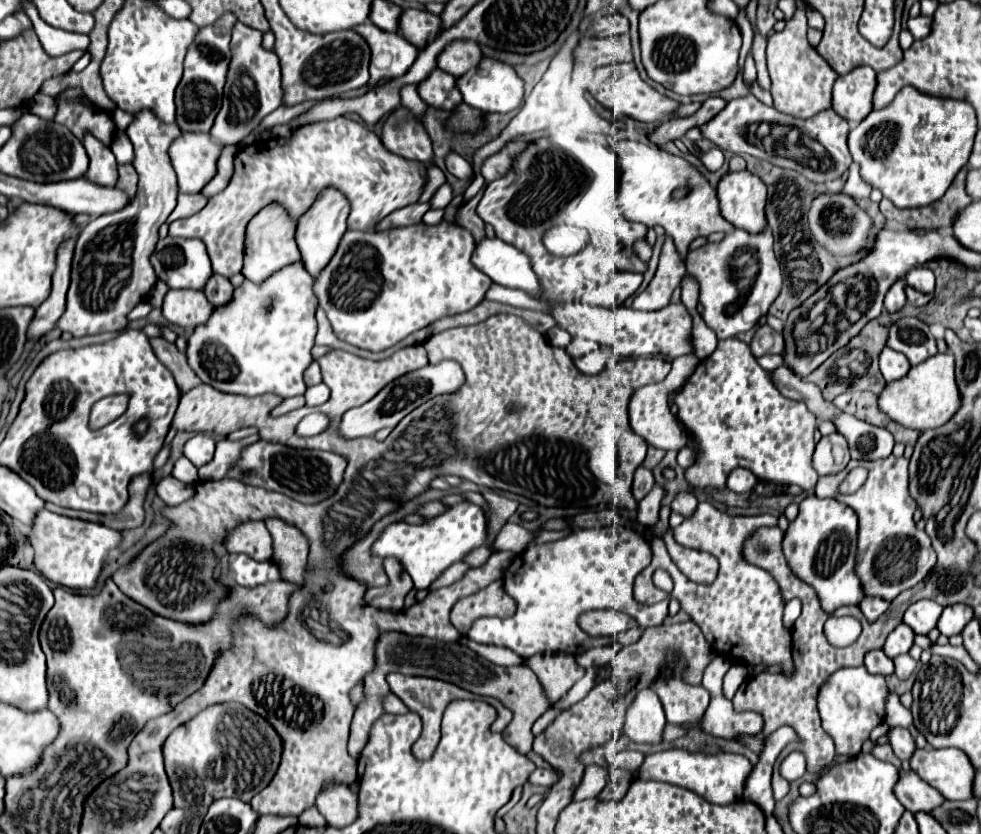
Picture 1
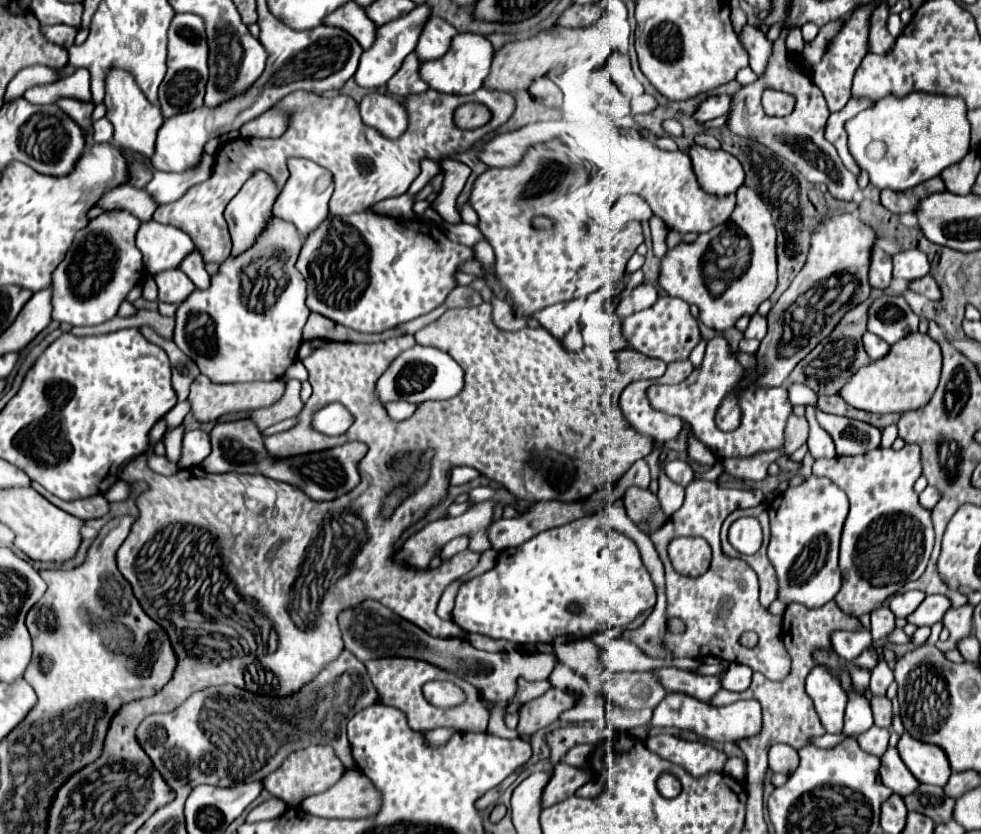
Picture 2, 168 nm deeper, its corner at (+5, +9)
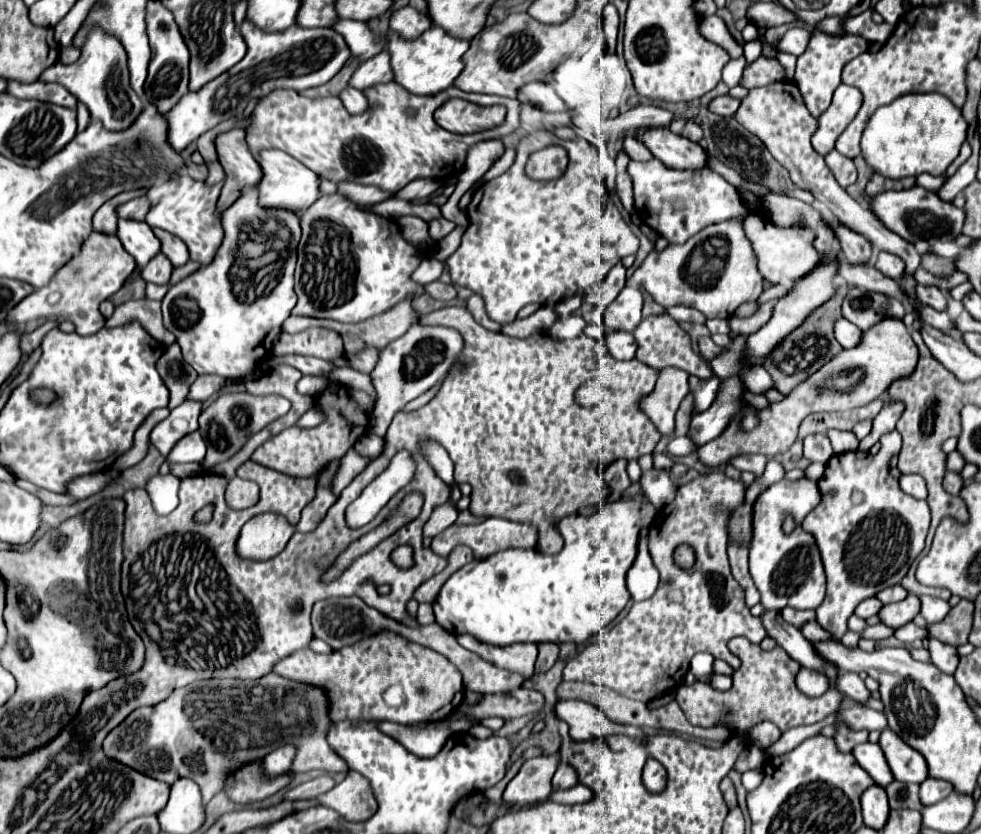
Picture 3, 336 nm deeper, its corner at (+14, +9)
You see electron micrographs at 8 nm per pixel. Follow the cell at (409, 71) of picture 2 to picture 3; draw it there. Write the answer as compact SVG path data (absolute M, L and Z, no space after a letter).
M380 53L356 67L356 71L350 79L350 85L354 89L366 91L368 87L374 87L378 83L390 83L390 81L394 81L394 73L390 67L390 55Z

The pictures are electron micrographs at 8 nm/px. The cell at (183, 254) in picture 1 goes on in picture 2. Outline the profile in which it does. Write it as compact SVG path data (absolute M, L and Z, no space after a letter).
M157 221L143 223L135 239L139 251L143 253L145 271L151 275L165 269L177 269L183 257L195 249L187 233Z

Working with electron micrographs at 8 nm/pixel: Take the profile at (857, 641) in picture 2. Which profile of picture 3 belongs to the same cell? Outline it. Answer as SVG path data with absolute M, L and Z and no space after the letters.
M810 621L802 627L802 635L812 641L812 643L818 643L818 641L832 641L834 637L828 633L828 631L822 631L822 627L816 623L816 621Z

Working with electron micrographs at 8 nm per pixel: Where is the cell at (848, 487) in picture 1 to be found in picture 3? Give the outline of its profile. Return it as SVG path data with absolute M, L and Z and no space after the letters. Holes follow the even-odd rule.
M802 477L796 481L788 481L782 479L780 483L768 487L754 503L754 539L750 543L750 575L756 583L756 589L762 595L762 605L766 611L780 611L784 607L794 607L794 609L816 609L826 595L826 573L822 567L822 557L818 555L818 545L814 543L814 535L808 535L808 531L804 531L802 527L802 519L814 509L818 507L820 501L820 491L818 491L818 483ZM786 515L790 515L798 527L794 527L794 531L790 535L786 535L782 531L782 519L786 519Z

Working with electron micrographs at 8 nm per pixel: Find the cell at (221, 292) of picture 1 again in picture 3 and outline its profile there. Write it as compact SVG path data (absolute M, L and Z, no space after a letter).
M154 229L154 233L162 241L162 253L166 253L166 257L170 259L170 263L174 267L182 267L188 263L190 255L188 255L188 249L182 239L178 239L166 231L160 231L160 229Z

